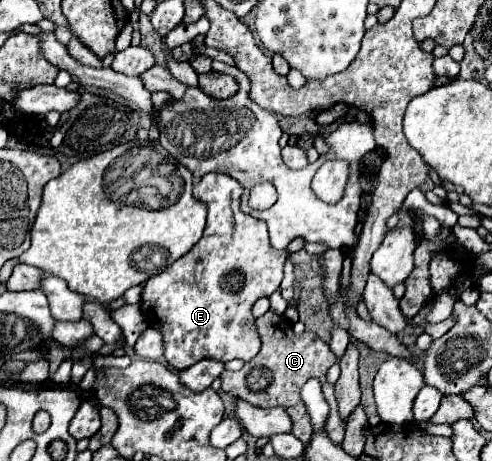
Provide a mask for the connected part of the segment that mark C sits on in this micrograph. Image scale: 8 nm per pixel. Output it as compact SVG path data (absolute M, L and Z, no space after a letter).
M267 311L265 315L261 315L257 319L257 329L259 329L259 335L261 335L261 341L263 341L261 351L255 355L255 359L247 361L237 373L223 371L221 373L221 389L225 393L229 393L231 397L243 399L243 401L247 401L255 407L285 407L289 411L291 419L293 419L293 435L297 439L301 439L303 445L309 445L309 441L313 437L313 425L311 425L307 407L305 407L299 391L301 391L301 385L307 379L315 377L315 379L321 381L323 395L325 395L325 399L329 401L329 407L331 407L325 433L331 435L331 439L337 445L341 445L345 429L343 429L341 419L339 419L335 389L333 389L333 385L329 385L325 381L327 369L337 361L337 357L333 355L329 345L325 341L321 341L313 331L305 331L301 335L295 335L291 323L283 315L277 315L273 311Z

